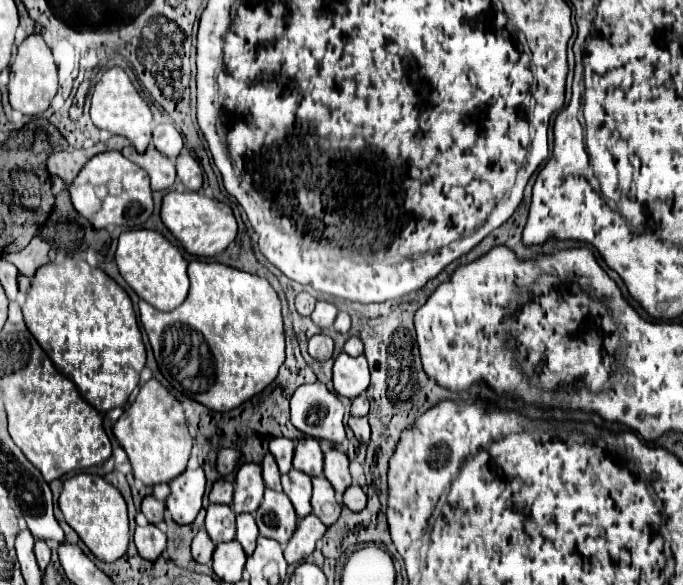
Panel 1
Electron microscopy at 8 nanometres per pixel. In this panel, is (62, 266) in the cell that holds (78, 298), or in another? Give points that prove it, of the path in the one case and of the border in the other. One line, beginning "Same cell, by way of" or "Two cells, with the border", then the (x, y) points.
Same cell, by way of (74, 280)

